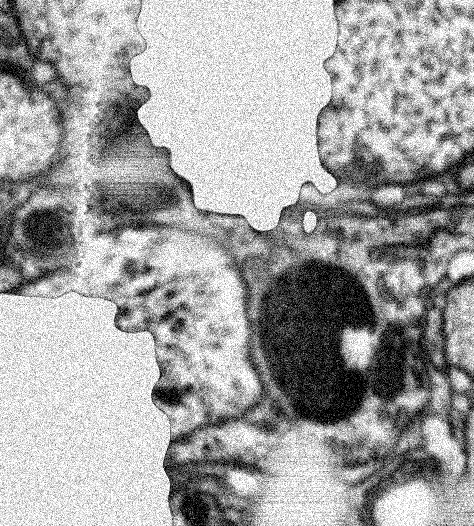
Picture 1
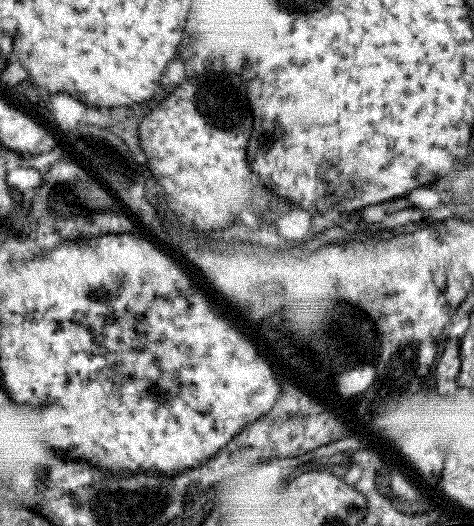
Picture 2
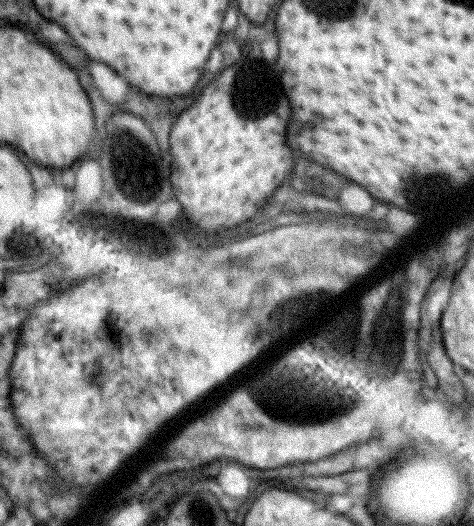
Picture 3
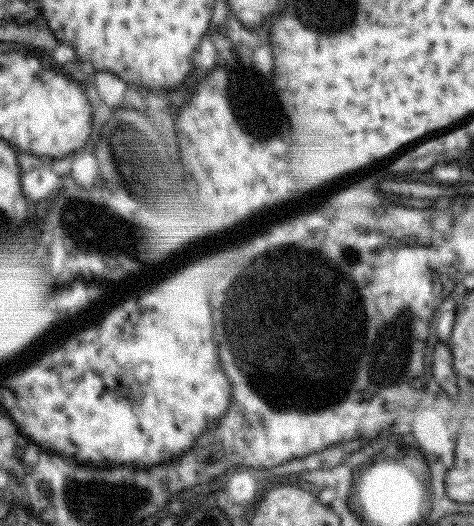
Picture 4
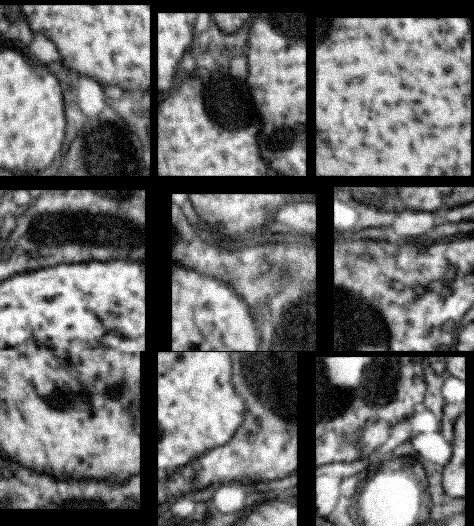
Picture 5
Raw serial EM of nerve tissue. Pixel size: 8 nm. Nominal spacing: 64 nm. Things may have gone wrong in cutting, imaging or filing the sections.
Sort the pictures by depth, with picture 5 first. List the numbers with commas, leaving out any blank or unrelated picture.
5, 1, 2, 4, 3

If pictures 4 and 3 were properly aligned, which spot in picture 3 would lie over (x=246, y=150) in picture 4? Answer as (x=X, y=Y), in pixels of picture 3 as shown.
(x=238, y=132)

